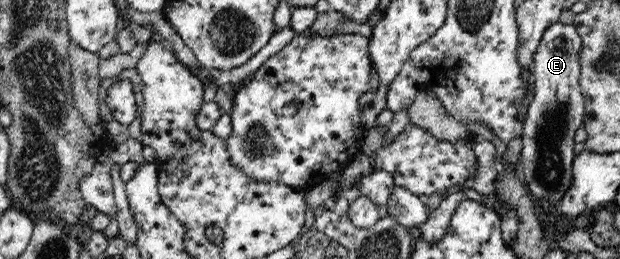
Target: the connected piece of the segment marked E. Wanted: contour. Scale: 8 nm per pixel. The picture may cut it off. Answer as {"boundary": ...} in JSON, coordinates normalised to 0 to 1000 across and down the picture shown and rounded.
{"boundary":[[[924,89],[887,93],[861,201],[856,270],[861,371],[840,517],[842,649],[853,741],[869,784],[903,772],[923,710],[923,625],[931,598],[926,525],[939,494],[945,448],[945,382],[935,332],[937,201],[940,154]]]}

